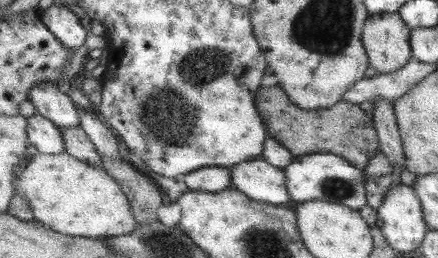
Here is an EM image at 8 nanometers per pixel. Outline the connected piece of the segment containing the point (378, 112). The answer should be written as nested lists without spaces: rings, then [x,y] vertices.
[[[376,99],[372,115],[381,143],[381,152],[400,170],[407,169],[404,142],[399,130],[394,104],[386,99]]]

